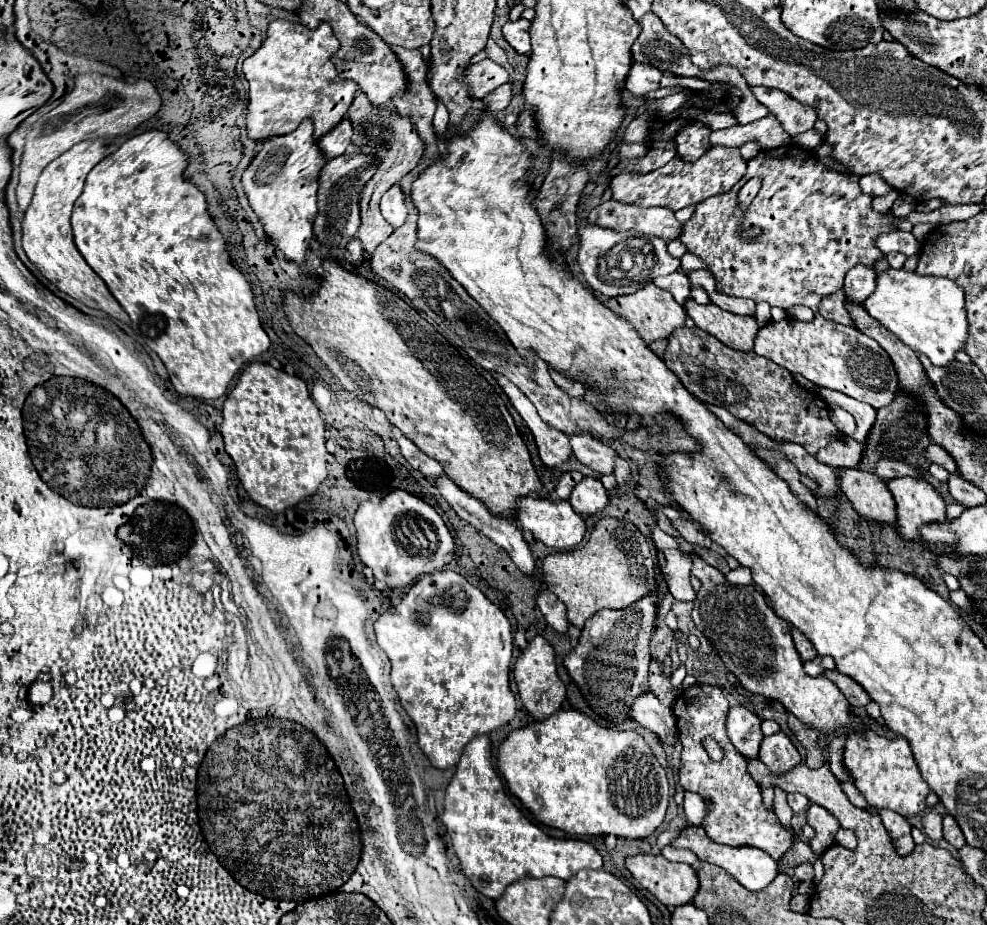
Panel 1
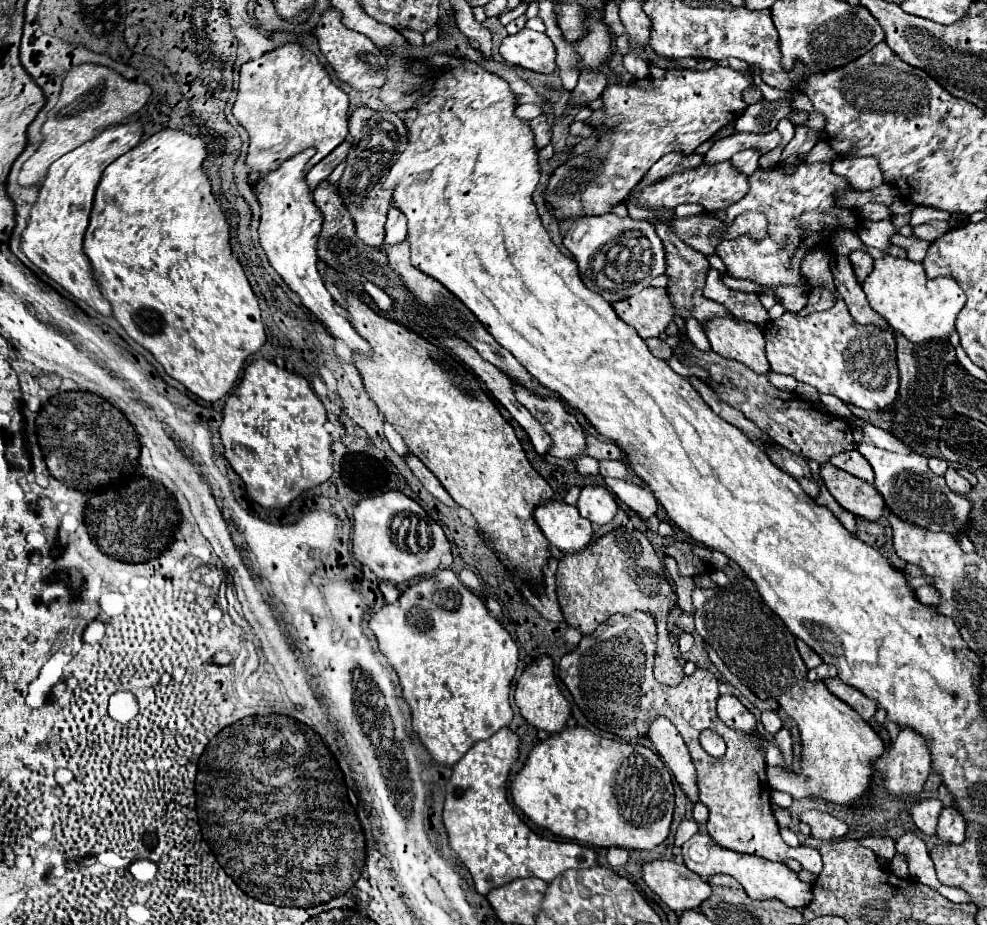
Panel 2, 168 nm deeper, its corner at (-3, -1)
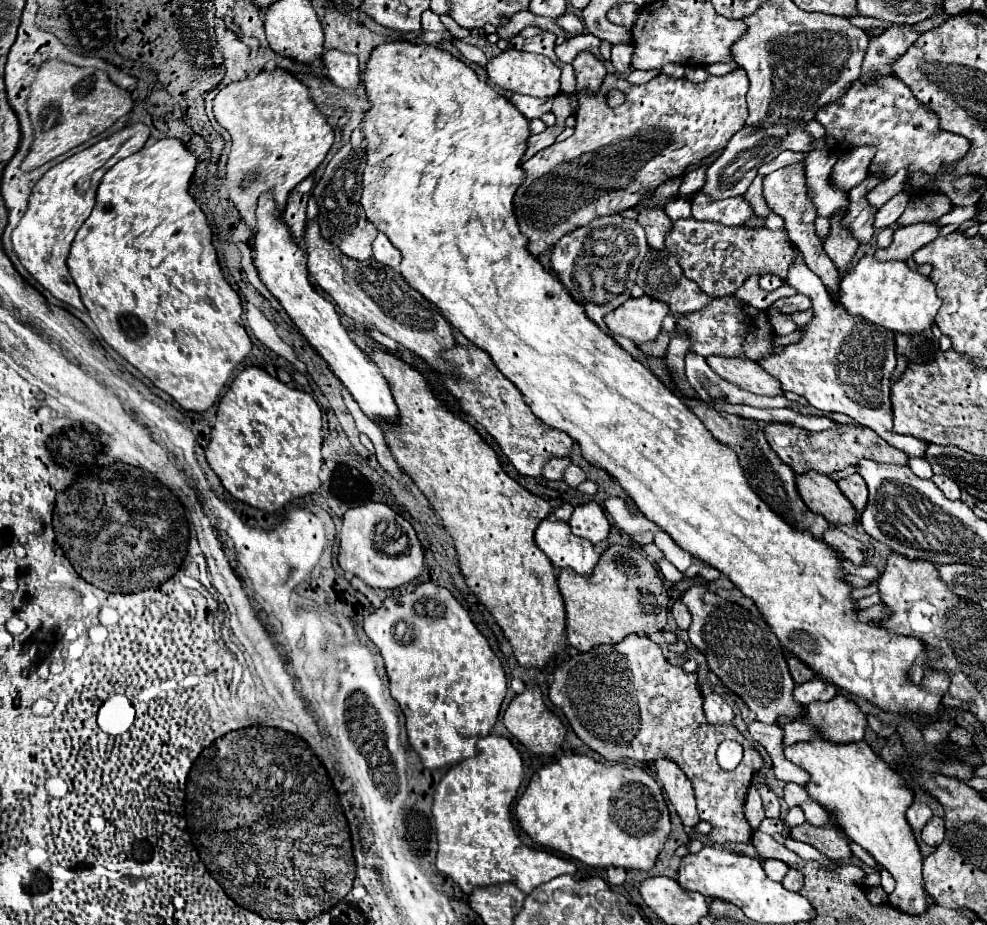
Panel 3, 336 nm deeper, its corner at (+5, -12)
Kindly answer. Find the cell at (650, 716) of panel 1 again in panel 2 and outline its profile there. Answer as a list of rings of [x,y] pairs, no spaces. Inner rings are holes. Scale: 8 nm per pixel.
[[[658,716],[648,730],[648,738],[652,740],[652,744],[656,746],[660,758],[664,760],[664,764],[672,770],[672,774],[676,776],[680,788],[686,792],[686,796],[696,802],[698,800],[698,786],[696,786],[696,770],[692,766],[692,758],[688,754],[688,748],[682,740],[682,736],[678,734],[678,730],[674,728],[674,724],[664,718]]]

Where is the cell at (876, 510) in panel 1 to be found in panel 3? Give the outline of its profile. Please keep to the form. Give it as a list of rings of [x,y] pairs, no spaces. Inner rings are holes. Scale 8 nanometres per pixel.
[[[804,473],[796,475],[796,487],[800,491],[802,501],[810,511],[816,511],[828,523],[844,523],[852,525],[856,523],[858,513],[854,511],[852,503],[842,495],[838,485],[824,473]]]

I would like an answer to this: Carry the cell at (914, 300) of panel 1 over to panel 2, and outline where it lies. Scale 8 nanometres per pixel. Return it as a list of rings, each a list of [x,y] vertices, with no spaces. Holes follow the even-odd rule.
[[[884,256],[874,262],[872,274],[862,282],[868,304],[900,334],[904,334],[914,344],[928,340],[950,338],[956,332],[956,318],[966,304],[962,288],[952,278],[928,280],[922,264],[912,260],[902,260],[894,256]]]

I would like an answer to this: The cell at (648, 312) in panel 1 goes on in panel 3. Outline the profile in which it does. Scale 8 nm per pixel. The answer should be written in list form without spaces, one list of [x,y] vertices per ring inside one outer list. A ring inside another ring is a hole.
[[[648,295],[628,299],[618,309],[604,315],[604,323],[616,335],[632,339],[636,345],[654,341],[662,329],[662,321],[668,315],[668,305]]]

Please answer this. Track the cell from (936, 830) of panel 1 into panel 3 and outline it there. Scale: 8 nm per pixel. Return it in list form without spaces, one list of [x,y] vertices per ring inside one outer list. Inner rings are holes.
[[[914,803],[914,805],[908,809],[908,813],[906,813],[908,823],[910,823],[912,829],[916,829],[916,831],[922,829],[930,817],[932,817],[932,811],[930,811],[930,807],[928,807],[926,803]]]

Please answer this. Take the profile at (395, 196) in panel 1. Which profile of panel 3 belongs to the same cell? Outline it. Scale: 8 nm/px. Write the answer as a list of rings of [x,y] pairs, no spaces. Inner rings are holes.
[[[378,233],[376,241],[372,243],[374,247],[374,259],[388,265],[388,267],[398,267],[402,261],[400,251],[390,243],[390,239],[384,233]]]

